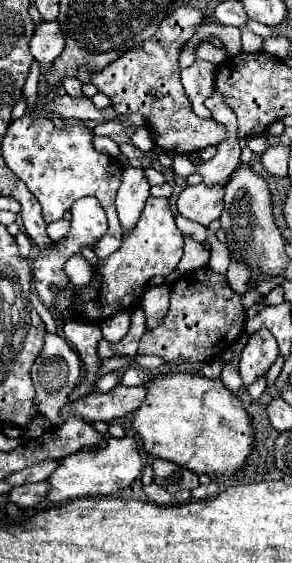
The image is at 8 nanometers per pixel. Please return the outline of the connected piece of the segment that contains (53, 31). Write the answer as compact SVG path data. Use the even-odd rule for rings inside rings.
M57 21L51 23L39 23L35 27L35 35L31 39L31 55L39 61L39 63L47 63L51 65L63 51L65 47L65 35L59 29Z

